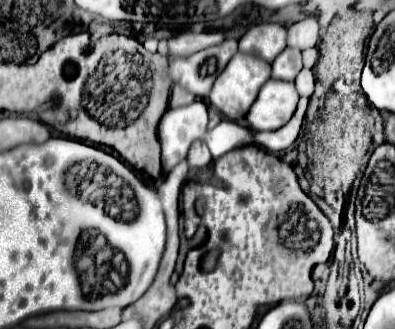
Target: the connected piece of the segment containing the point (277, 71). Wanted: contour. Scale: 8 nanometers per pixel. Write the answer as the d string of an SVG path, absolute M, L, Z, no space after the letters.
M286 48L272 62L274 80L294 80L300 70L302 70L302 56L300 56L300 50L294 50L294 48Z

